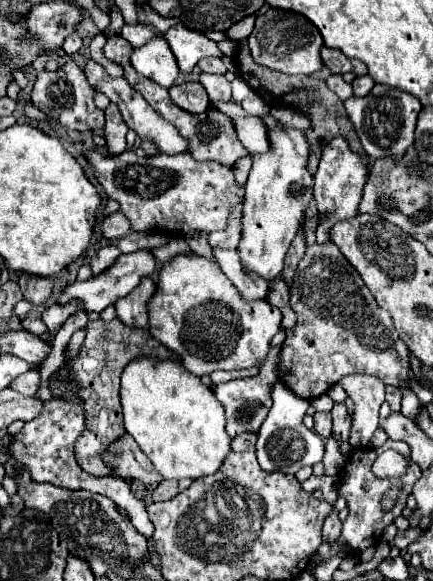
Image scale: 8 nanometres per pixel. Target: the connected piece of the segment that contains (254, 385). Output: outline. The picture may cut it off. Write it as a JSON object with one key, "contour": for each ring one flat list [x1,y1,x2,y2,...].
{"contour":[[274,347,268,355,268,361,262,365,260,373,254,377,246,377,246,379,232,379,228,383,222,383,216,387,214,395,218,397,218,401,224,405,226,409,226,433,234,439,240,433,256,433,258,427,262,425,262,421,266,419,270,407,272,407,272,397,270,397,270,385,276,383,278,379,278,371,276,371,276,363,280,357,280,347]]}

